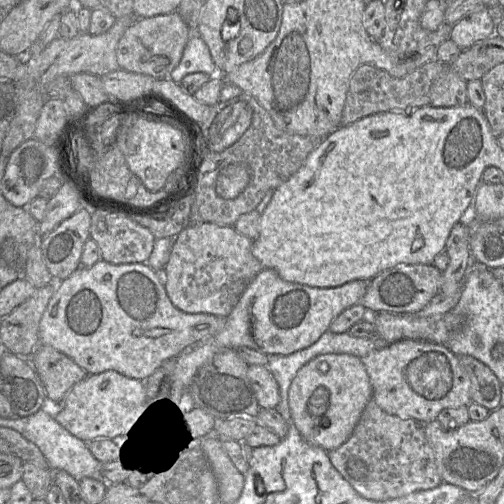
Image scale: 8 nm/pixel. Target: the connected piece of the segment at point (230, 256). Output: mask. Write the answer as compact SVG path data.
M200 223L184 228L173 239L170 257L163 271L157 272L172 304L189 314L206 313L223 318L229 316L247 286L264 269L252 253L252 244L250 238L237 232L233 226Z

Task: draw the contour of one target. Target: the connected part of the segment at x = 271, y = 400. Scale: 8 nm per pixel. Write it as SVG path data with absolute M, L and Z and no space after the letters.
M249 365L247 374L260 407L275 409L280 401L279 385L269 368Z

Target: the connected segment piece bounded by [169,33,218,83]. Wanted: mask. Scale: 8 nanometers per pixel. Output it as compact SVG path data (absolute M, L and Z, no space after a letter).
M192 33L184 48L181 61L172 70L169 78L180 83L186 75L194 72L203 72L210 77L218 74L218 67L212 59L207 44L197 33Z

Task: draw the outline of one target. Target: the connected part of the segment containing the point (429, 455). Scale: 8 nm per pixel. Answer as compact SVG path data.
M373 399L367 403L348 440L327 454L342 477L362 497L373 501L400 498L443 482L423 424L388 414Z

